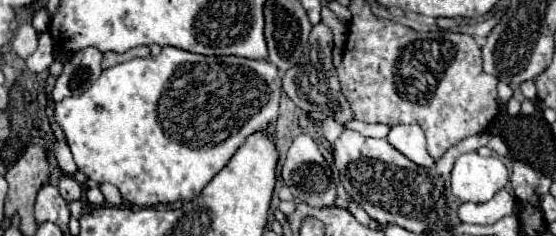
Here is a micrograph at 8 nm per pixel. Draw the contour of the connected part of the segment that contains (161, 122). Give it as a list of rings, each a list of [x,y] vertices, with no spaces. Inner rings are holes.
[[[163,47],[157,57],[131,59],[105,69],[83,95],[67,97],[55,105],[55,121],[67,137],[79,171],[99,185],[115,185],[129,205],[149,207],[195,199],[227,165],[247,135],[267,129],[277,119],[279,97],[279,69],[267,59],[207,57],[177,47]]]

